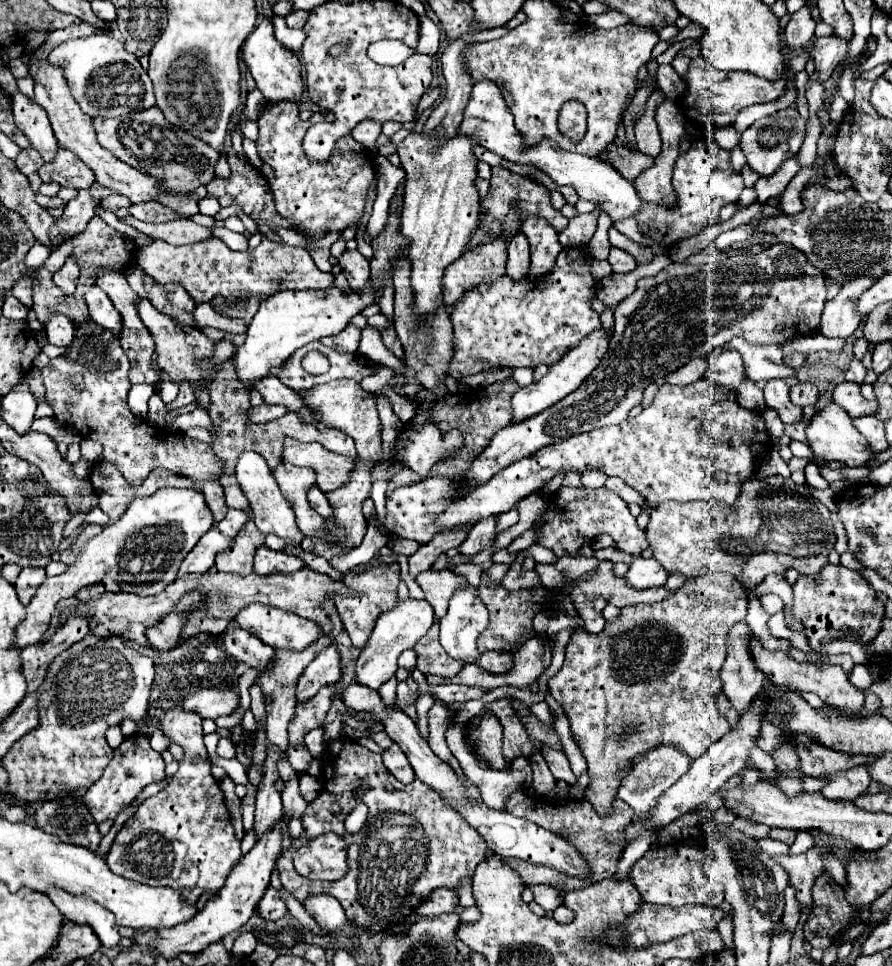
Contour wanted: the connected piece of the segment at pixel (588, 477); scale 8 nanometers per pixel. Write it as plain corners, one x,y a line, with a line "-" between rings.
591,470
591,472
583,472
583,480
581,482
585,486
589,486
589,488
599,488
599,486
605,484
605,480
607,480
607,474
603,474
599,470

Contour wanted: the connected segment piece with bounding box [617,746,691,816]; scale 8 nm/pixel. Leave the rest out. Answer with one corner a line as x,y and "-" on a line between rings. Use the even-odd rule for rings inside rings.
657,746
657,748
649,750
641,758
641,762
637,762
631,768
631,772
625,778
621,778
617,796
635,810
635,816
643,816
643,812
647,812
647,808
651,808
651,804
655,804
657,796
663,794
671,784
675,784
675,780
679,780
679,776
683,776
683,772
687,772
687,764
691,764
691,758
685,756
683,752
679,752
677,748

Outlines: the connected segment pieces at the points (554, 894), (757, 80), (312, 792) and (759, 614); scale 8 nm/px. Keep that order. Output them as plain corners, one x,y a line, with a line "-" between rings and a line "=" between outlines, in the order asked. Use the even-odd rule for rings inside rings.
533,886
531,888
535,894
535,902
545,908
545,910
555,910
557,906
563,904
563,892
555,890
555,888
547,888
547,886
=
697,56
691,60
689,70
685,74
687,82
687,96
685,96
685,114
691,122
701,122
701,124
711,124
711,126
731,126
735,122
735,116
751,106
751,104
761,104
761,102
773,102
785,92
783,80
767,80
761,76
755,76
751,72
723,72
707,64
703,56
=
303,772
299,776
299,790
301,790
301,796
305,798
305,802
311,802
321,792
321,780
317,776
311,776
309,772
=
751,594
751,598
749,598
749,612
747,612
747,618
745,618
745,620
747,620
749,628
765,640
765,644
769,644
769,640
775,640
775,638
771,638
771,634
769,634
769,630
767,630
767,620
769,620
769,616
767,616
767,612
761,608
761,604
759,604
759,600
757,600
755,594

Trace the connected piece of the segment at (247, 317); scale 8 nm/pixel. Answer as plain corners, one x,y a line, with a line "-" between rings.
261,234
261,236
263,236
261,244
257,248
247,248
245,252
231,252
227,248
227,244
219,238
207,238
203,242
195,242
195,244
187,244
187,246
171,246
165,240
153,240
151,244
137,250
137,264
161,284
181,284
197,304
209,302
217,294
235,300
239,294
249,292
248,296
241,296
233,306
227,306
220,312
225,317
242,319
246,327
259,308
259,296
261,294
271,296
277,290
311,290
311,288
319,290
319,288
329,288
329,286
335,284
335,274
333,272
321,272
315,266
313,258
309,256
309,252
305,248
293,248
285,242
269,240
265,234

